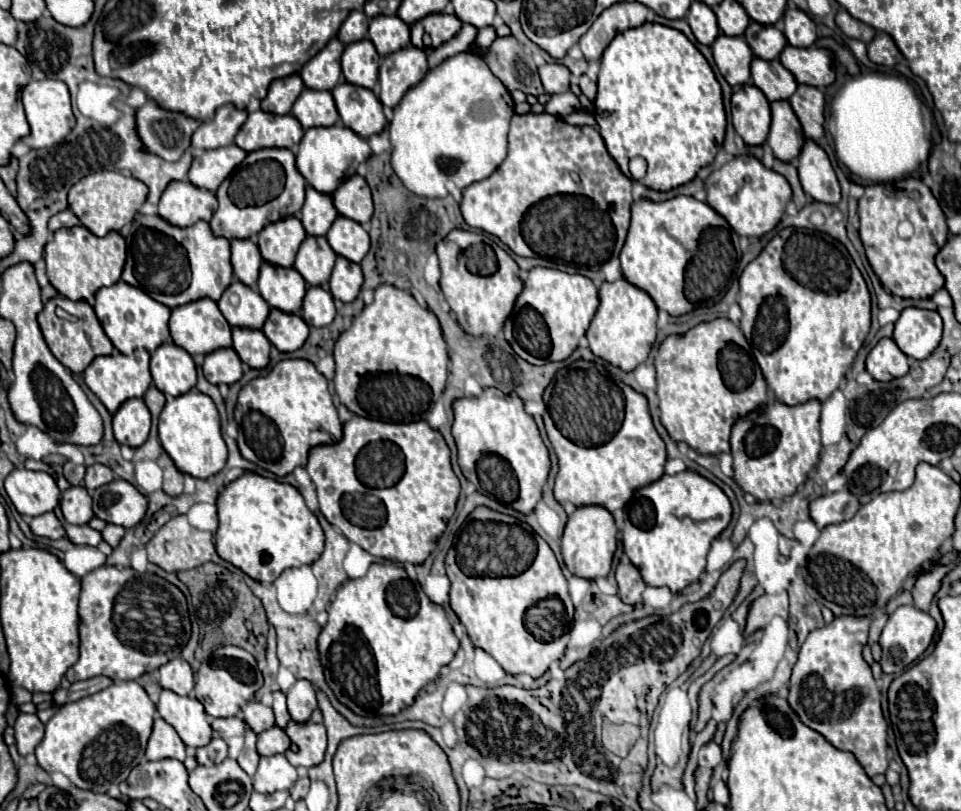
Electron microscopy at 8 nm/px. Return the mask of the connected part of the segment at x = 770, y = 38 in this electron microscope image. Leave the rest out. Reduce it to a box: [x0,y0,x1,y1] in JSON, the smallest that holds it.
[744,21,788,61]

